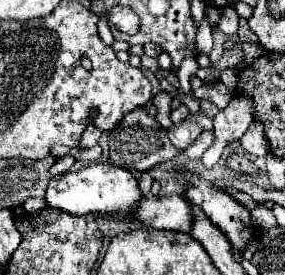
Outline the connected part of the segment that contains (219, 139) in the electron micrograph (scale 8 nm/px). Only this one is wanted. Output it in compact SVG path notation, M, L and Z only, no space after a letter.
M234 97L226 109L218 111L214 117L214 143L204 151L202 163L212 167L222 157L228 143L238 141L252 123L252 109L248 109L248 101L242 97Z

